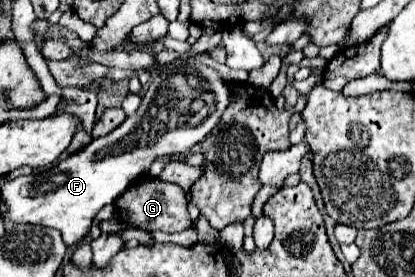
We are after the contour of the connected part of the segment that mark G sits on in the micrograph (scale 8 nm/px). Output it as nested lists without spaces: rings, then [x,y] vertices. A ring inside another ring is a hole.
[[[144,178],[134,184],[134,188],[126,190],[118,200],[118,206],[126,208],[126,212],[120,214],[120,220],[134,224],[142,230],[162,230],[162,232],[182,232],[192,226],[192,220],[186,210],[186,194],[170,182],[162,182],[158,178]]]

